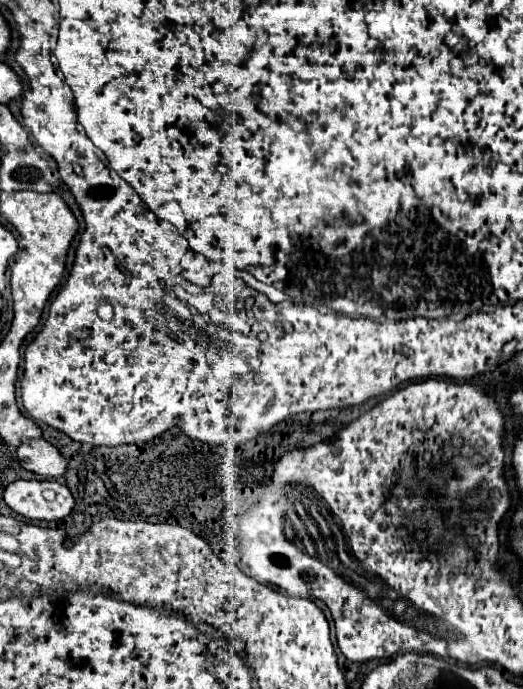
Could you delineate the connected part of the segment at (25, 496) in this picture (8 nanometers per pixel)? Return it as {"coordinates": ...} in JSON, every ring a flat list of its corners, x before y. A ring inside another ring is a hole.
{"coordinates":[[17,480,5,488,5,504,29,520,61,520,71,514,75,498,57,480]]}

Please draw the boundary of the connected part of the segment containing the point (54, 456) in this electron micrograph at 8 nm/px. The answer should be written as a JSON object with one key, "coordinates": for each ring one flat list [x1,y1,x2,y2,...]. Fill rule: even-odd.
{"coordinates":[[43,438,23,440,23,444,17,448,17,458,25,470,49,478,61,478,69,468,63,454]]}

